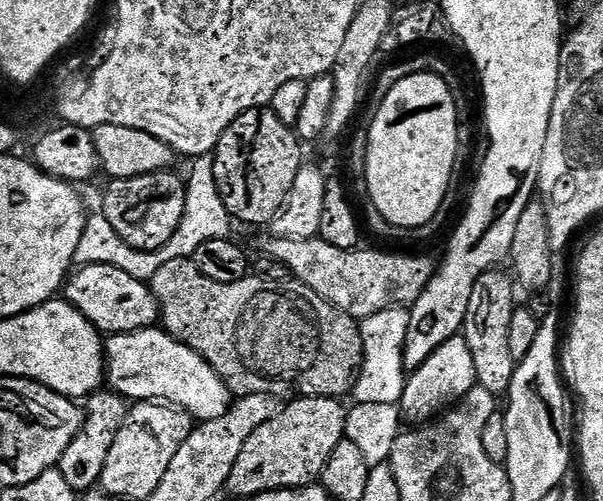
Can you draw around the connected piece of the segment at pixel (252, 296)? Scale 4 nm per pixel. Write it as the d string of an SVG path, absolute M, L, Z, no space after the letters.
M186 258L184 260L163 262L163 266L159 266L159 270L155 270L151 287L157 299L157 305L161 308L159 320L163 325L164 331L168 332L170 336L174 336L179 343L187 344L190 348L194 348L215 369L219 374L219 378L223 378L223 382L229 387L229 391L233 393L234 397L240 398L263 394L274 398L280 398L280 396L285 396L284 398L300 398L302 396L341 398L344 397L344 392L346 395L354 385L354 379L358 374L358 369L363 359L363 338L361 337L358 321L347 315L343 310L328 304L319 294L315 294L315 290L311 290L307 285L298 282L296 279L266 280L260 274L250 274L239 282L224 284L207 278L197 269L197 263L192 258Z

